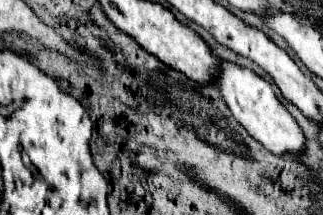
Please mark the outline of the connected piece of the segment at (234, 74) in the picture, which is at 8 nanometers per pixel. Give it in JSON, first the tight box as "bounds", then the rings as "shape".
{"bounds":[217,60,307,158],"shape":[[[221,60],[221,66],[223,66],[223,72],[221,72],[221,78],[217,80],[217,88],[219,88],[221,96],[225,98],[229,110],[233,112],[235,120],[271,154],[275,154],[275,156],[289,154],[289,156],[301,158],[307,150],[305,134],[303,134],[301,126],[295,122],[295,118],[289,114],[289,110],[277,100],[271,84],[267,84],[253,70],[235,66],[231,62]]]}

